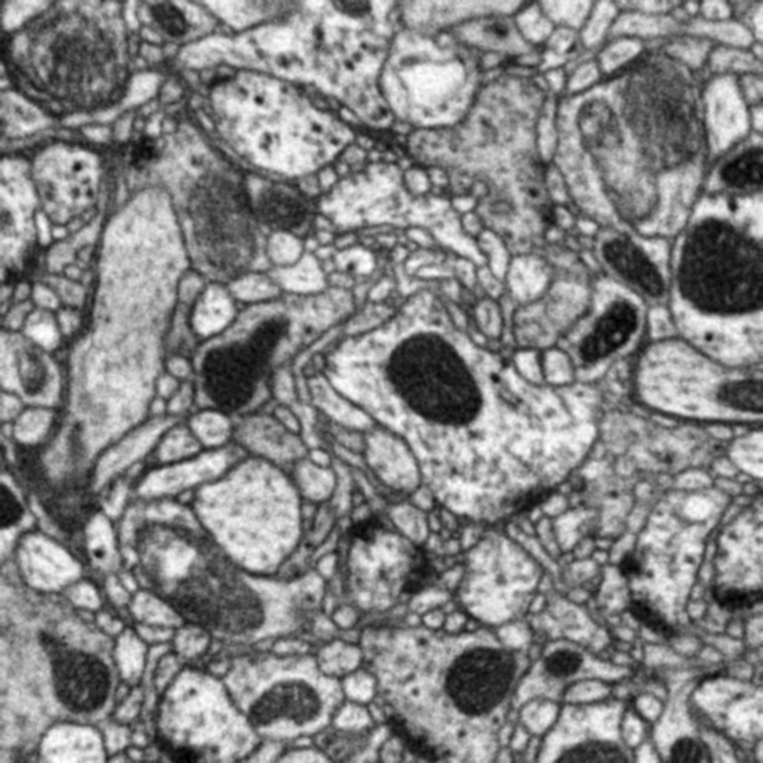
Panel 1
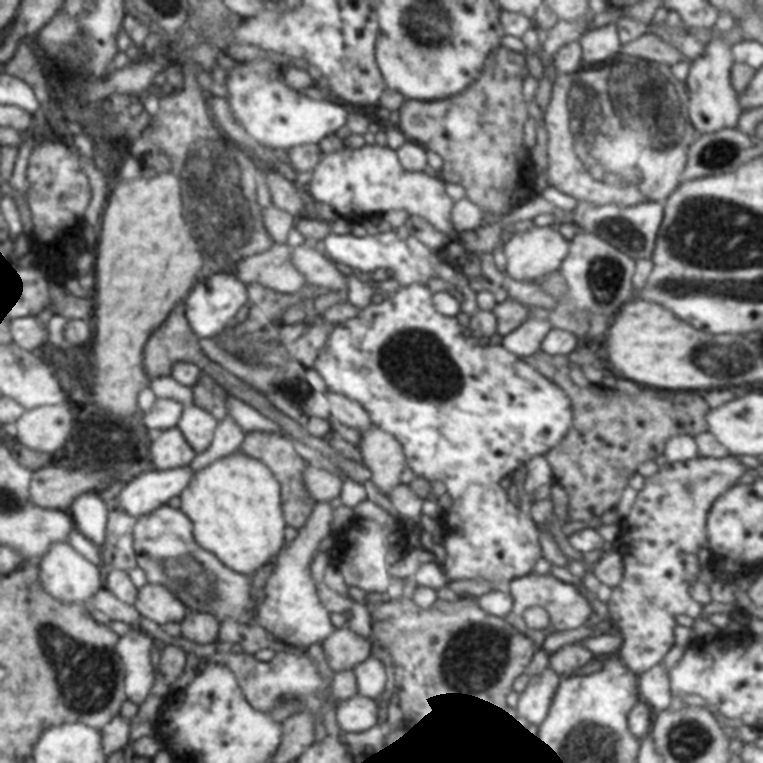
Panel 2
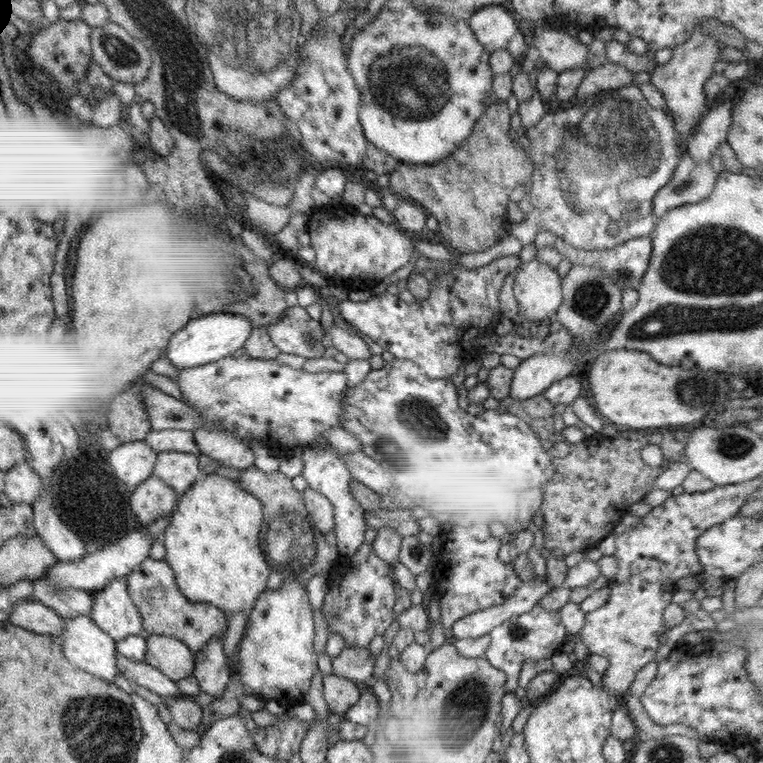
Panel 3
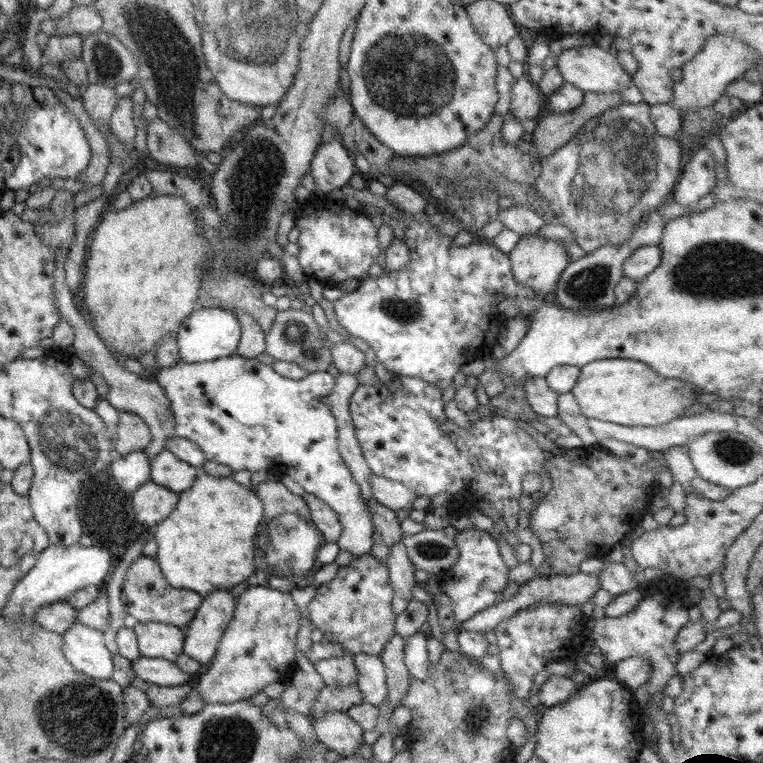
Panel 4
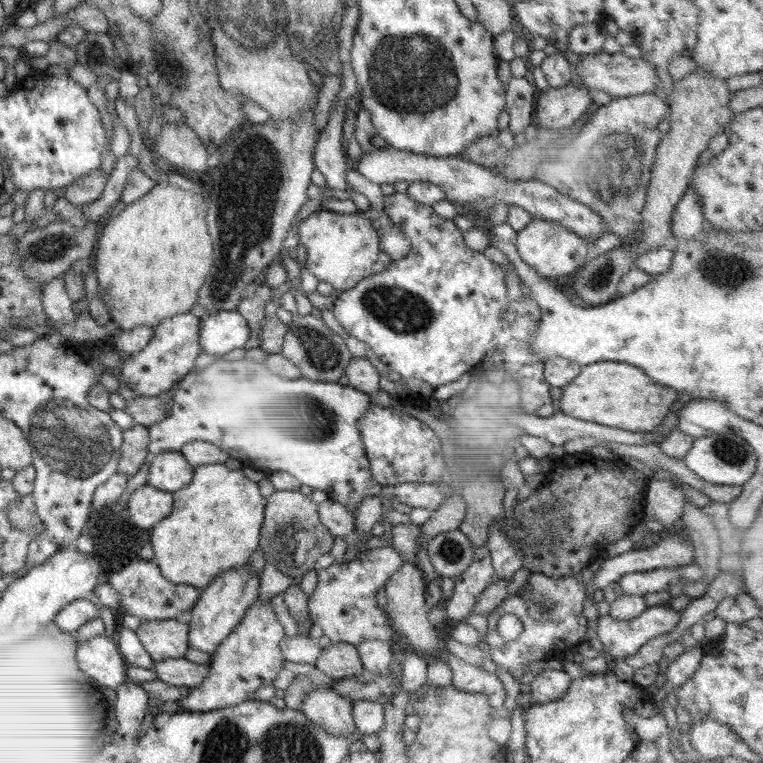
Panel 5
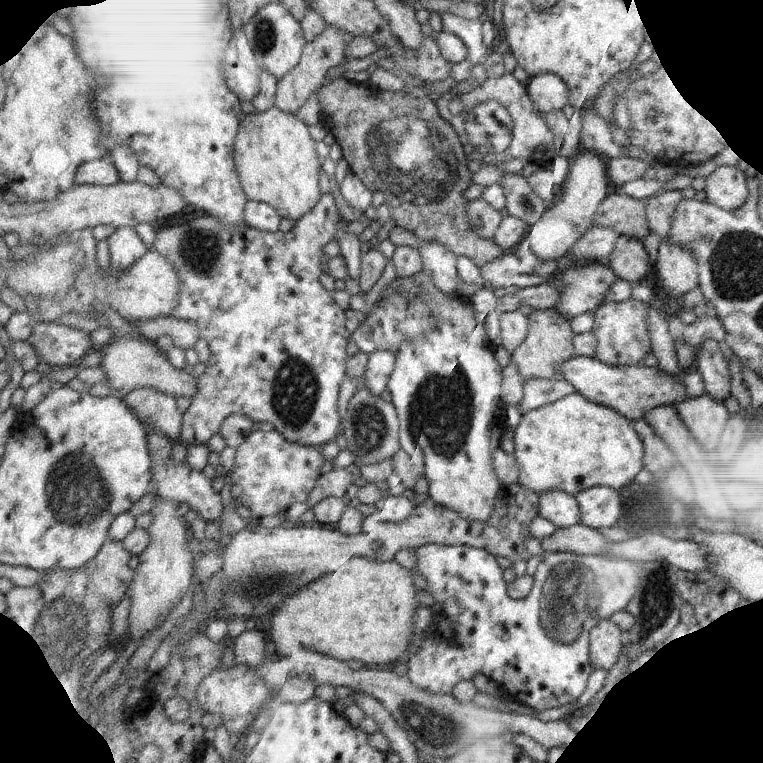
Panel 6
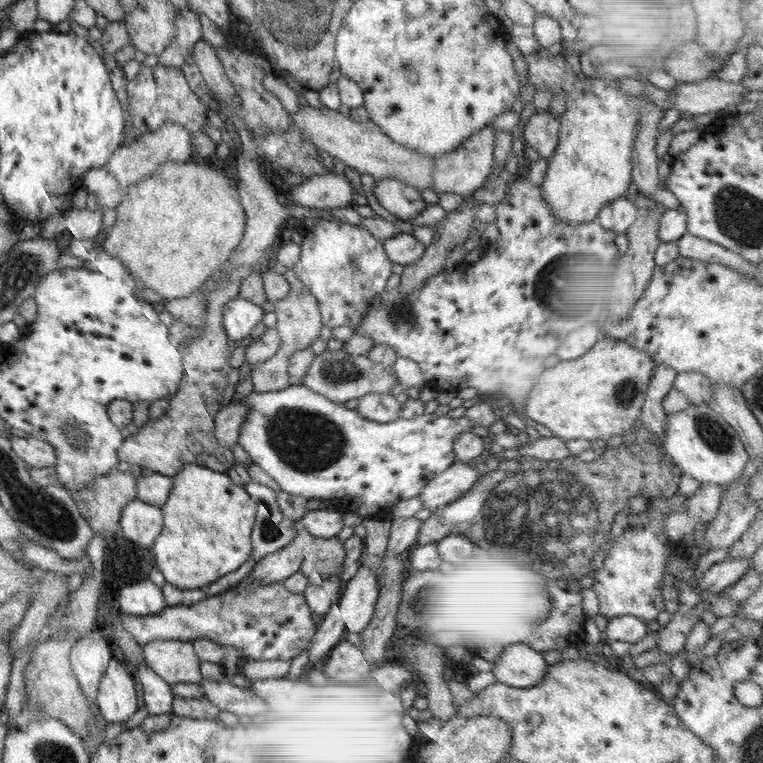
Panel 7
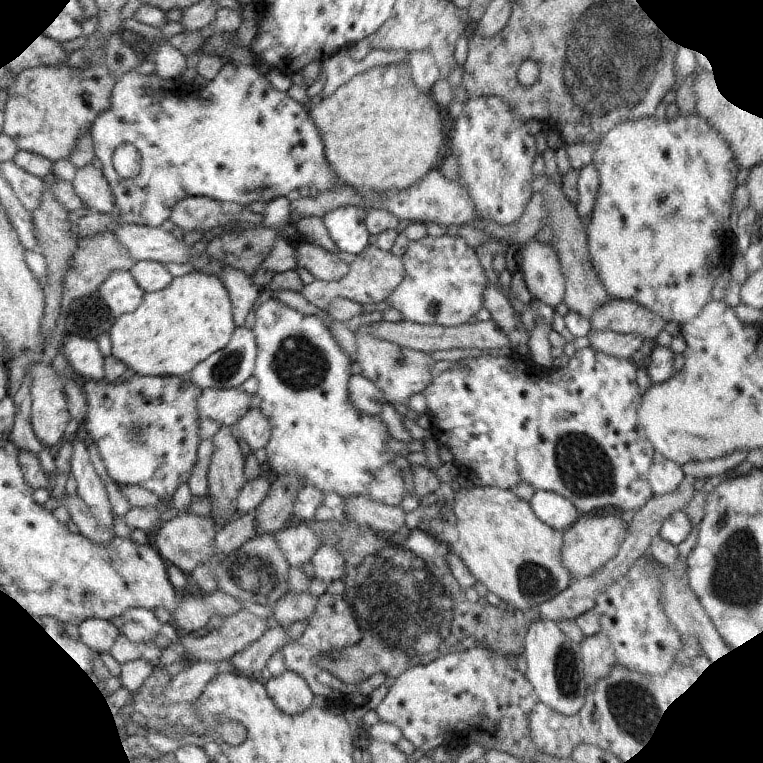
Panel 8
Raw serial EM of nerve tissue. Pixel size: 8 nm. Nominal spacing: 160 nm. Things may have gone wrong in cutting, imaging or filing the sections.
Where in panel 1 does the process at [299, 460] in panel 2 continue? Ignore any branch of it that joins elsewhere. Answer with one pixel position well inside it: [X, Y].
[267, 438]

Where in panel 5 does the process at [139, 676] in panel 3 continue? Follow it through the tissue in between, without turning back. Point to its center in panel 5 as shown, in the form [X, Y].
[181, 672]

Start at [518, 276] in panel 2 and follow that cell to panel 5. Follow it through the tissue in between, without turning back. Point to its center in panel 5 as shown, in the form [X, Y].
[555, 253]

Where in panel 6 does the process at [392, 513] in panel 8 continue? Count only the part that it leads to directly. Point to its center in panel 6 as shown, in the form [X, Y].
[441, 263]

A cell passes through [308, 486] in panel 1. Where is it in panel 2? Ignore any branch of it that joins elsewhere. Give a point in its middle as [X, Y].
[324, 486]

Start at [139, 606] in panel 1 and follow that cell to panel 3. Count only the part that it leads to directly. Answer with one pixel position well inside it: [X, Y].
[173, 659]

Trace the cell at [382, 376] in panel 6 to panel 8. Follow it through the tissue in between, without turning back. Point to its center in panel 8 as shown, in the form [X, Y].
[367, 398]

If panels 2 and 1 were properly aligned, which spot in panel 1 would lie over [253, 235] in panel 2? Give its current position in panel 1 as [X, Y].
[264, 256]

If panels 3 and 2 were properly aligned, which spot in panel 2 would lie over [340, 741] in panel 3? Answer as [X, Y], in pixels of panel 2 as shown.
[343, 688]

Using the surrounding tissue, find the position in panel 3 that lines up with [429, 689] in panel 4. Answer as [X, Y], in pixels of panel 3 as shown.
[422, 694]

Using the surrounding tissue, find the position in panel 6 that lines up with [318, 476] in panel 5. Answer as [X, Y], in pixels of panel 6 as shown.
[487, 368]

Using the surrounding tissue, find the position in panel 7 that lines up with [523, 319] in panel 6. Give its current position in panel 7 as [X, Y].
[325, 539]

